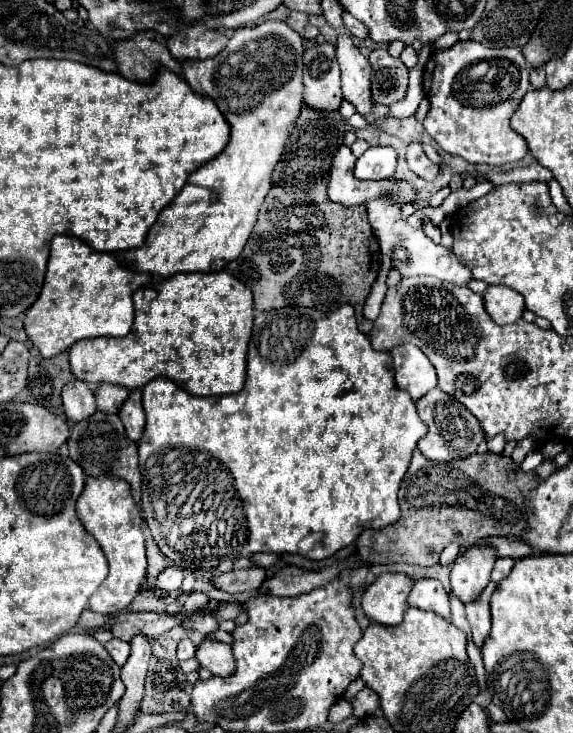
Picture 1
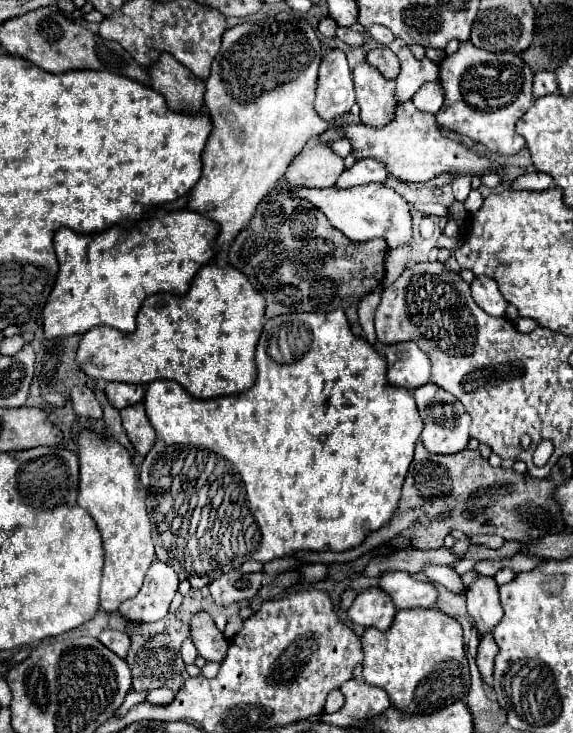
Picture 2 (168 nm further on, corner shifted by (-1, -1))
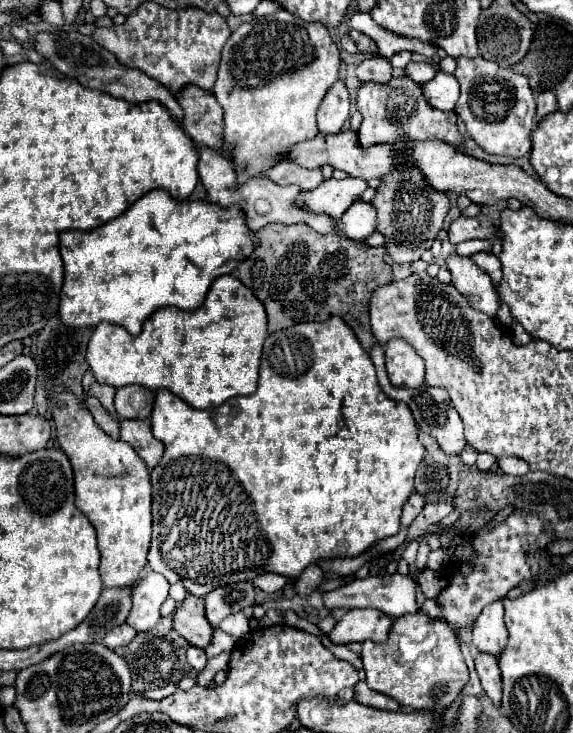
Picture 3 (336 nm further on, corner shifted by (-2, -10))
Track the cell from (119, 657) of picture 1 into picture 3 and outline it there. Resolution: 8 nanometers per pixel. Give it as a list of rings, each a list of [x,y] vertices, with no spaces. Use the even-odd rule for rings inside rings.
[[[121,624],[119,628],[113,628],[105,638],[103,638],[103,644],[107,646],[107,648],[111,648],[111,650],[117,650],[117,648],[121,648],[121,646],[127,646],[133,638],[135,638],[135,630],[131,628],[131,626],[127,626],[127,624]]]

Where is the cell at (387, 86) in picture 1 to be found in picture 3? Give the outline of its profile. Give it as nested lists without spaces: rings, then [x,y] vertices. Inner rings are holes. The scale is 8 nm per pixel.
[[[371,56],[365,58],[359,68],[357,68],[357,78],[361,82],[377,82],[377,84],[387,84],[393,74],[391,74],[391,62],[383,56]]]

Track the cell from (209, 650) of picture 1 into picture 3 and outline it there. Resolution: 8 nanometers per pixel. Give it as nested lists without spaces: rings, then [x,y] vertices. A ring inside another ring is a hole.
[[[187,594],[185,602],[175,610],[173,616],[175,630],[195,648],[205,650],[213,642],[215,628],[205,616],[205,602],[193,594]]]

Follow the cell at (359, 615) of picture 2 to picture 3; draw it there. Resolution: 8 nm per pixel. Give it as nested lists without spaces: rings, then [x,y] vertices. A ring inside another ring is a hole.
[[[355,608],[349,610],[329,634],[333,644],[347,642],[385,642],[389,638],[393,620],[375,608]]]

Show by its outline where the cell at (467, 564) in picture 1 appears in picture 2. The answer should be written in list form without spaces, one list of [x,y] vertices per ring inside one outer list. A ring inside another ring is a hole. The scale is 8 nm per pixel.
[[[478,577],[466,589],[468,615],[472,617],[480,635],[492,633],[502,619],[502,605],[498,599],[498,585],[492,577]]]

